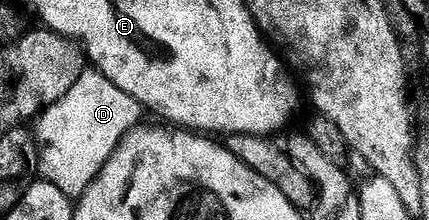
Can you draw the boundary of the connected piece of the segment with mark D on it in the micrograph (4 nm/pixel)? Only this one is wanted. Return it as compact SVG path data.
M94 69L84 70L77 77L77 81L63 94L53 105L49 105L44 111L39 112L34 120L33 134L36 143L39 144L39 173L38 178L45 183L57 185L61 193L65 193L68 199L75 201L82 195L89 184L95 180L95 175L105 165L105 161L113 153L126 131L132 127L140 126L139 119L145 115L145 109L136 99L129 97L125 89L119 89L117 85Z

